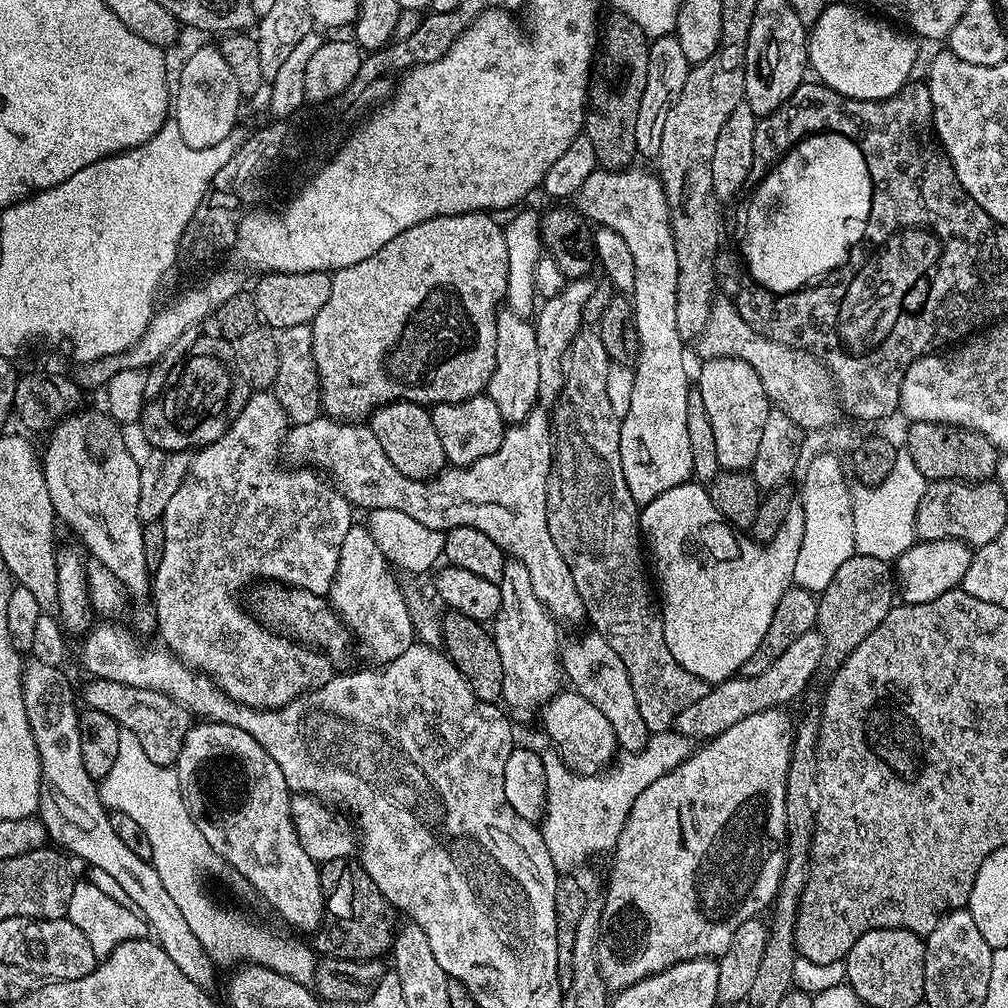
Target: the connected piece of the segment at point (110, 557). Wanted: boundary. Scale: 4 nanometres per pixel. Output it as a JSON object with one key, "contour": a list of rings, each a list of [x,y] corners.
{"contour":[[[81,410],[51,429],[48,445],[42,448],[42,467],[46,478],[46,490],[50,490],[50,502],[61,525],[69,524],[77,532],[79,543],[93,560],[102,562],[118,582],[122,582],[125,593],[136,600],[149,595],[150,573],[146,566],[143,546],[144,524],[139,518],[139,468],[141,461],[132,457],[124,441],[121,425],[117,424],[107,411],[87,412]]]}

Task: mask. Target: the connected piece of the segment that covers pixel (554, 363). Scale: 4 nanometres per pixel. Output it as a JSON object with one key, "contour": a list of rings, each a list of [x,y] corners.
{"contour":[[[591,275],[580,276],[577,280],[569,279],[564,289],[554,294],[554,298],[543,301],[535,313],[534,327],[538,338],[538,394],[541,405],[555,405],[560,397],[564,385],[564,360],[568,356],[568,347],[582,331],[583,307],[589,301],[590,294],[593,294],[596,283]]]}

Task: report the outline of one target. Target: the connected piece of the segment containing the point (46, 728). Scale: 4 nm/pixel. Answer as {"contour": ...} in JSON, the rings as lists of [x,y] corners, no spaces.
{"contour":[[[29,659],[24,665],[22,678],[26,718],[40,754],[42,791],[39,811],[45,812],[42,819],[48,840],[65,853],[73,852],[90,867],[101,868],[124,891],[123,897],[144,917],[145,925],[156,943],[166,950],[170,962],[174,962],[190,982],[202,989],[211,989],[216,980],[214,962],[206,950],[202,950],[202,942],[194,938],[178,905],[162,886],[162,878],[158,878],[158,870],[152,861],[138,858],[138,854],[114,834],[109,809],[100,801],[97,781],[92,780],[90,774],[86,774],[86,766],[82,766],[82,738],[78,734],[80,712],[75,704],[78,696],[75,691],[72,693],[72,684],[64,671],[63,667],[46,666],[46,662]]]}

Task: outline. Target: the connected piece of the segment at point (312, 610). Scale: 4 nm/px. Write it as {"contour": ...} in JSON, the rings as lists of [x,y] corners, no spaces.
{"contour":[[[280,582],[257,583],[251,592],[251,615],[264,627],[277,636],[287,636],[298,644],[306,644],[309,648],[323,652],[337,673],[343,674],[353,667],[352,652],[348,647],[354,644],[354,637],[324,596],[316,596],[305,588],[285,586]]]}

